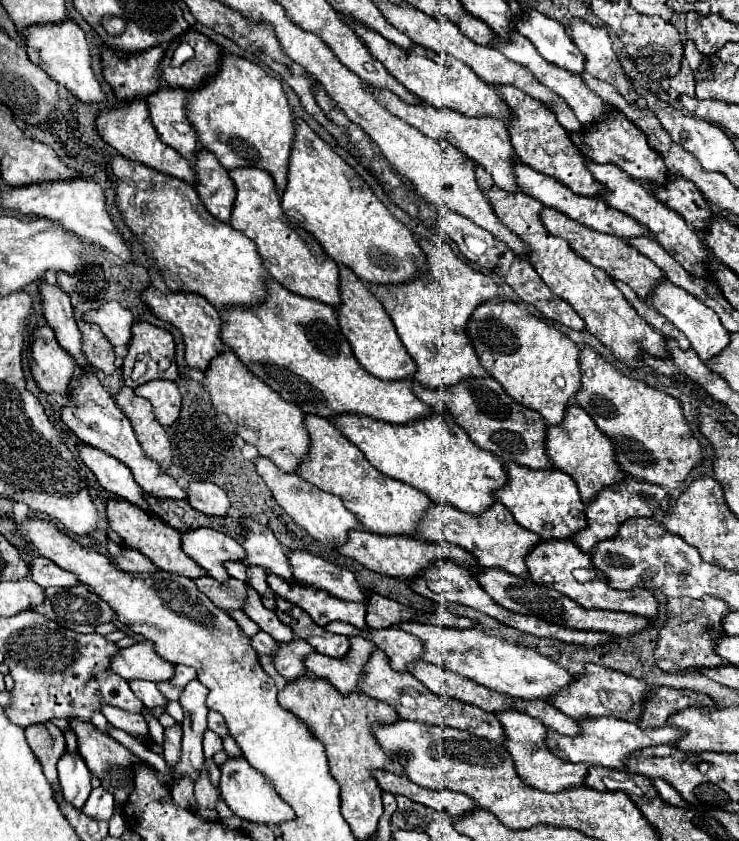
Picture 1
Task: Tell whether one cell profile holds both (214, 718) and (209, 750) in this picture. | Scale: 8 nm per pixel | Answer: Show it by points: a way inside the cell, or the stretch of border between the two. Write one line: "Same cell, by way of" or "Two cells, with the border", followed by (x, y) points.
Two cells, with the border (208, 729), (211, 729), (214, 733), (216, 733), (216, 735), (219, 735), (223, 739)

